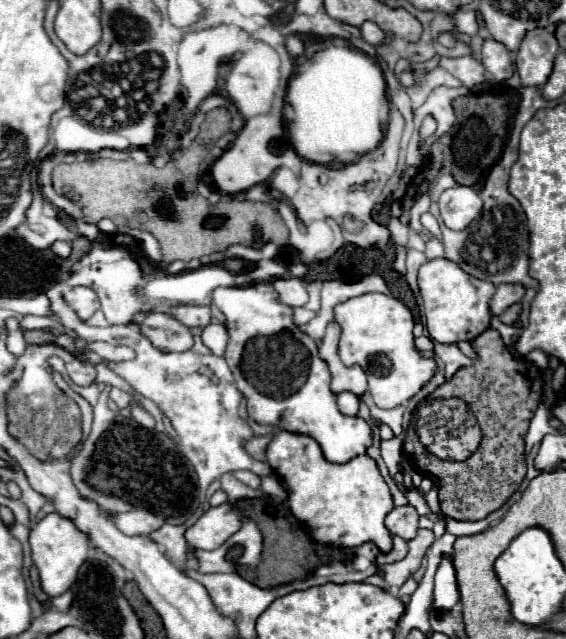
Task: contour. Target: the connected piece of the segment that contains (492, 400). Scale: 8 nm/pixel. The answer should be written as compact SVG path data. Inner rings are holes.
M486 329L472 341L476 359L470 367L462 367L450 381L440 385L430 397L436 399L462 399L478 419L482 429L482 441L468 457L468 461L440 461L432 457L428 449L420 445L416 437L416 417L406 429L404 451L414 459L418 469L426 475L438 479L442 513L452 519L478 521L486 515L500 509L510 495L520 487L526 477L526 459L524 459L524 433L534 411L540 405L542 397L542 375L534 363L526 359L516 359L504 345L496 329Z

